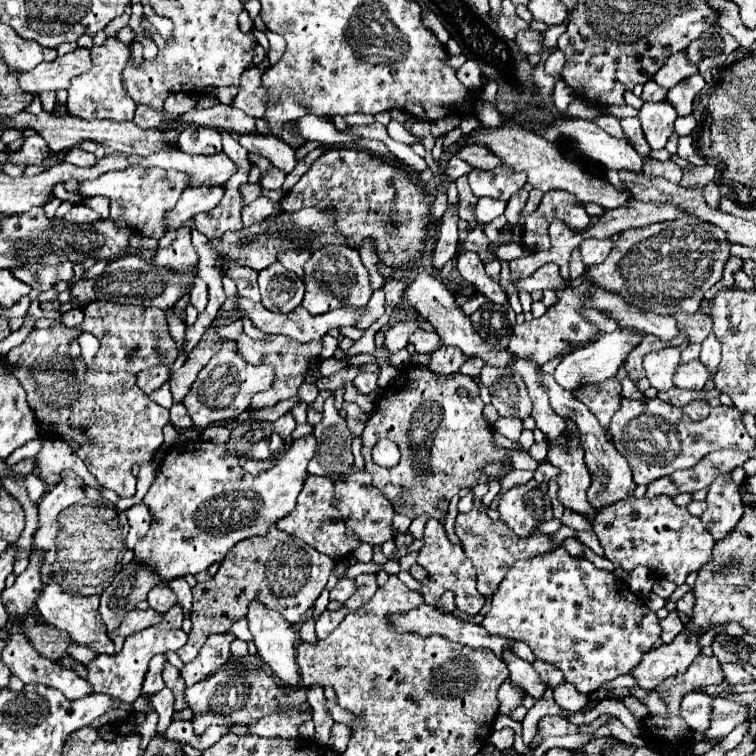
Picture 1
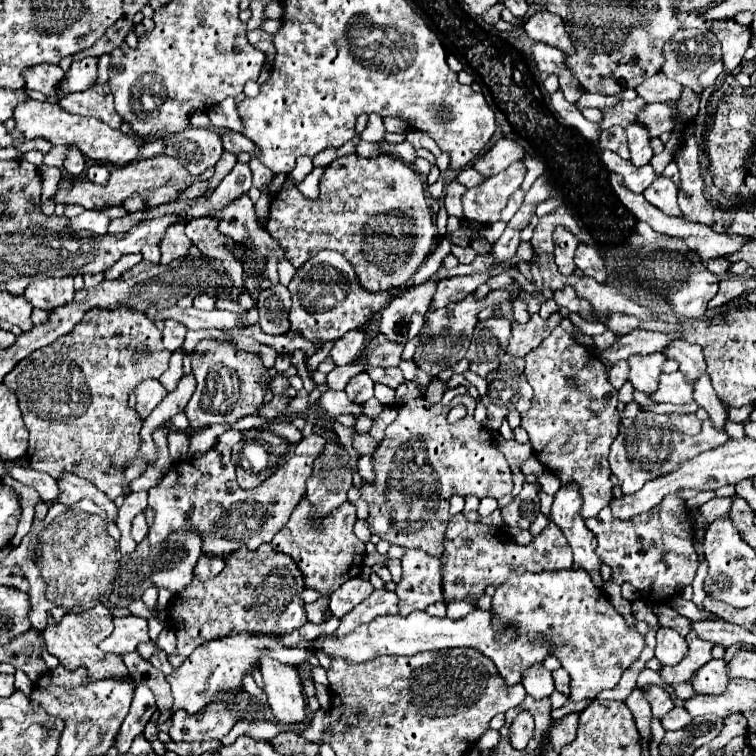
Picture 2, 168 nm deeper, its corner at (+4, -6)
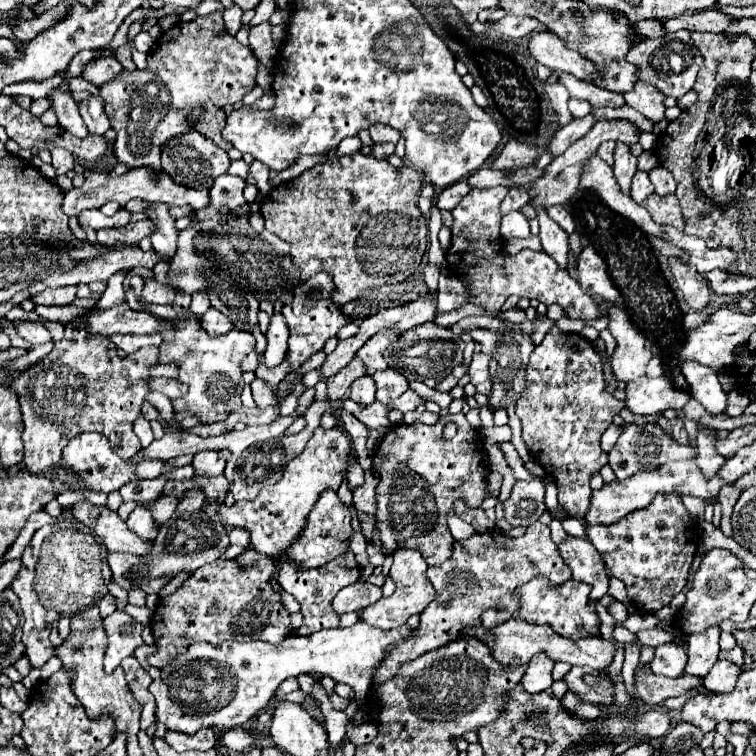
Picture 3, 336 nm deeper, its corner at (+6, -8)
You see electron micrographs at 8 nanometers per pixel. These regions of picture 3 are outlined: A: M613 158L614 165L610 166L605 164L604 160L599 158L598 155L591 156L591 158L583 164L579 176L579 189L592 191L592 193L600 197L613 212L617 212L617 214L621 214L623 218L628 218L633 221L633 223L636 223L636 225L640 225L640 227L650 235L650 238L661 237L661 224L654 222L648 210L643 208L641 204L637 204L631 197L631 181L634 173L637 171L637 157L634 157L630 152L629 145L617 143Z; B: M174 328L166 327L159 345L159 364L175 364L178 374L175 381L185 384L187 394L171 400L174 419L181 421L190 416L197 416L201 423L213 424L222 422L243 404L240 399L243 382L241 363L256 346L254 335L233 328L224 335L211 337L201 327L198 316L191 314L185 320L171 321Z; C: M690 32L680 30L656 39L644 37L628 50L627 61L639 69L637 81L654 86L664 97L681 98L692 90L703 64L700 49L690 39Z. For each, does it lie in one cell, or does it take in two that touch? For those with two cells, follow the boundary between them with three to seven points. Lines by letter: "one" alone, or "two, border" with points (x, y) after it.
A: two, border (611, 166), (615, 182), (625, 194), (630, 195)
B: one
C: one

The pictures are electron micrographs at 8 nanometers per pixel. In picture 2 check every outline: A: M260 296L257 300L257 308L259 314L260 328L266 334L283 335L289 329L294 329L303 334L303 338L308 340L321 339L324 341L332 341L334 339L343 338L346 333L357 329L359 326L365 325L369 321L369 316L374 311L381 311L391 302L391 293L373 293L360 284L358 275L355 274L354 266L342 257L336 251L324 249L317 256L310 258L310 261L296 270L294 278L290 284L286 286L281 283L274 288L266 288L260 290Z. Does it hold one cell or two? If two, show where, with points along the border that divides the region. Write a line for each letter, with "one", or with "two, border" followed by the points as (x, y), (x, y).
A: two, border (287, 287), (291, 298), (288, 315), (291, 328)

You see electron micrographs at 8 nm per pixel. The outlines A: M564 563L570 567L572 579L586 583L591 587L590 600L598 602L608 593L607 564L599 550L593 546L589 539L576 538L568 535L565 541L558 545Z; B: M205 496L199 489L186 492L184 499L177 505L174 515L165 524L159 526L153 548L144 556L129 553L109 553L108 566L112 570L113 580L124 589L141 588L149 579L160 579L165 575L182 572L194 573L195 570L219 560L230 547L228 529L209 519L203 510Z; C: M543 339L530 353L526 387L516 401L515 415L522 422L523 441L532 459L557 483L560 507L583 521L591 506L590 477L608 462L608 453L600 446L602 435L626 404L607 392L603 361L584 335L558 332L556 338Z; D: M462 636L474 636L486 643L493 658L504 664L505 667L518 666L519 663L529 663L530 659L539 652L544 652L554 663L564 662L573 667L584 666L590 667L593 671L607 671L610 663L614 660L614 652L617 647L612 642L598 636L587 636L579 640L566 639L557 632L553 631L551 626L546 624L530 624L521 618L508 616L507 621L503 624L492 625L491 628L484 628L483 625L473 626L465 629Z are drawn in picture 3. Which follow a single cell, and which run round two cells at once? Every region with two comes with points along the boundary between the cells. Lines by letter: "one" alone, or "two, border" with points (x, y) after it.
A: one
B: one
C: one
D: one

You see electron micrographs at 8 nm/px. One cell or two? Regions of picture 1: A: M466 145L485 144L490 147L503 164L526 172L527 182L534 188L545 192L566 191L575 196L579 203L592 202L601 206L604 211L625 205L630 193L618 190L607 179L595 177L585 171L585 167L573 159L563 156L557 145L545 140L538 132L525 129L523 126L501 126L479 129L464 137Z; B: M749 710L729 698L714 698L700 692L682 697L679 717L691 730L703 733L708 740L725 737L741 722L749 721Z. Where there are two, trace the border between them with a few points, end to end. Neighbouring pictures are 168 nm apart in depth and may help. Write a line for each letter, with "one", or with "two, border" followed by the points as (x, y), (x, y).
A: one
B: two, border (712, 699), (710, 701), (709, 723), (702, 732)

